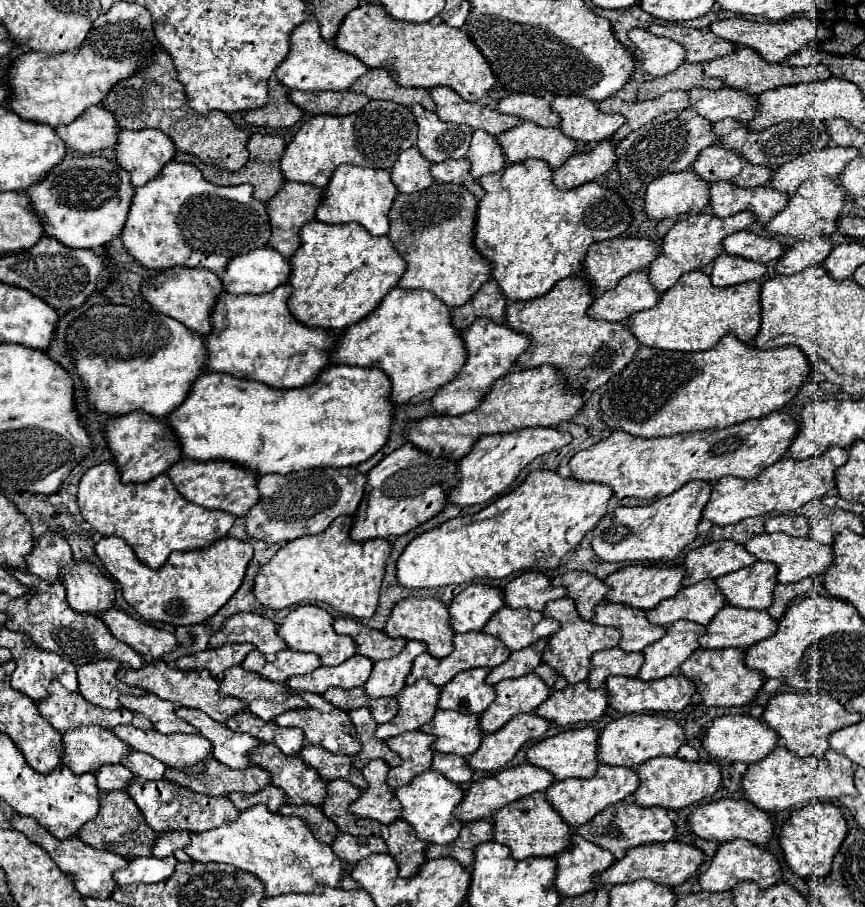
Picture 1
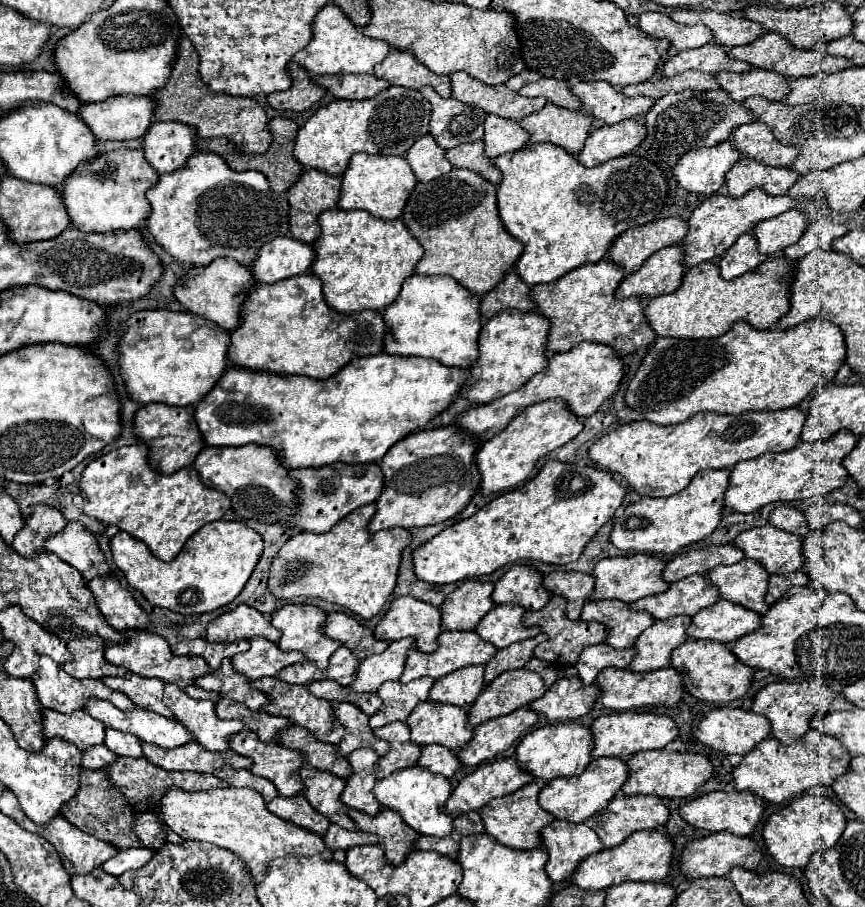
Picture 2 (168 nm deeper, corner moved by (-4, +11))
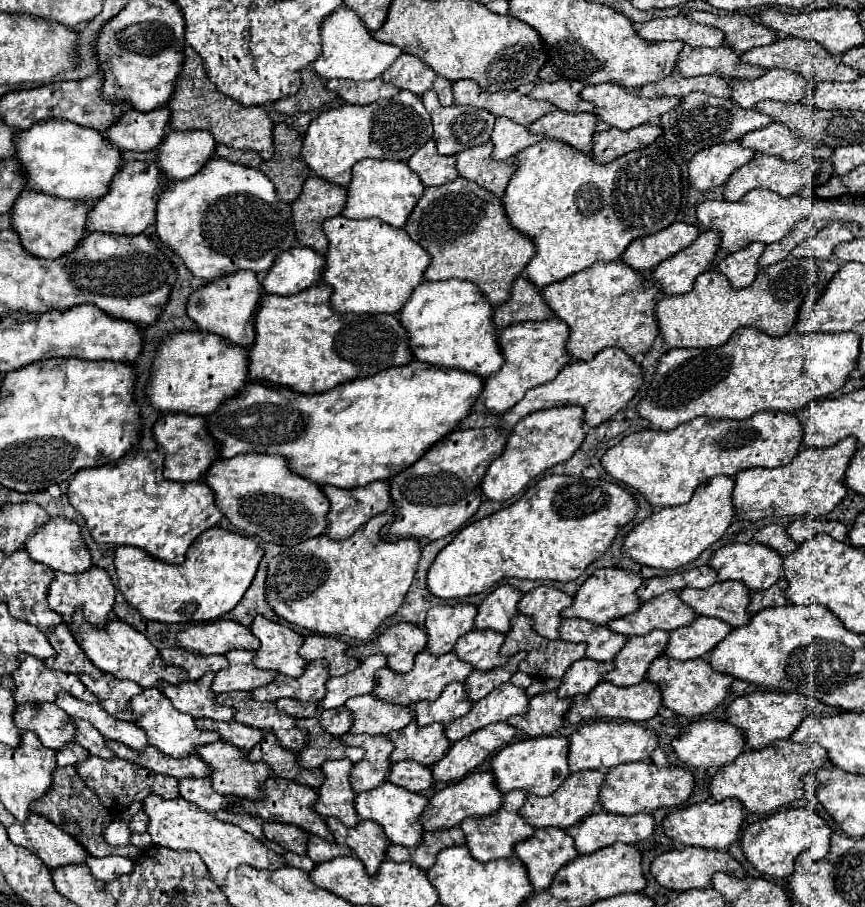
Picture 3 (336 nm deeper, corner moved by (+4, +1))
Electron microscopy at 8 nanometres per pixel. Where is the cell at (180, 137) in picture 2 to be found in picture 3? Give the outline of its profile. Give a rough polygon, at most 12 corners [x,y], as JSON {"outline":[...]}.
{"outline":[[170,131],[158,167],[170,179],[196,175],[214,157],[208,131]]}

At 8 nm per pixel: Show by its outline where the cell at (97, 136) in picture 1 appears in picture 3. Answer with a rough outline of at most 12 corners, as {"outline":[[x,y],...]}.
{"outline":[[170,109],[126,111],[104,137],[122,151],[152,151]]}

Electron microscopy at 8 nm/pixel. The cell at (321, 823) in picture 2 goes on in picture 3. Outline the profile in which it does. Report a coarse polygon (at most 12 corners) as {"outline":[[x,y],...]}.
{"outline":[[264,823],[264,837],[306,855],[308,833],[286,823]]}

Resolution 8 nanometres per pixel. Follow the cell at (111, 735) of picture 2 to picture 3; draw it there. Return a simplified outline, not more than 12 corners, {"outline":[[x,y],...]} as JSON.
{"outline":[[72,719],[76,741],[102,759],[114,759],[104,737],[82,719]]}

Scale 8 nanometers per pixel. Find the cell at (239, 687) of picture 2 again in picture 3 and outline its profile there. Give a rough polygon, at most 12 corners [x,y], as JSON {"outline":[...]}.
{"outline":[[214,673],[162,693],[178,711],[196,719],[230,721],[234,711],[216,703]]}

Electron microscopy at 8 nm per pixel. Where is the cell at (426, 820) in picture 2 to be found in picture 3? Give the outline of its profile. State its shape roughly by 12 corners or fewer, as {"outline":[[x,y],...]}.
{"outline":[[392,783],[358,793],[358,817],[390,843],[416,847],[422,793]]}

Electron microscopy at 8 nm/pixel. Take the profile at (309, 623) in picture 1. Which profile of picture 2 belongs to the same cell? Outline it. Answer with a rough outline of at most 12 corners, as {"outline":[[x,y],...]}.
{"outline":[[288,603],[272,615],[282,651],[326,667],[342,643],[322,635],[316,605]]}

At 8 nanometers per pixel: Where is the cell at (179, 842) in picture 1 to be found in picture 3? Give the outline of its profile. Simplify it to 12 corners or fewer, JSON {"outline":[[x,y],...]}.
{"outline":[[128,819],[102,831],[108,845],[130,845]]}

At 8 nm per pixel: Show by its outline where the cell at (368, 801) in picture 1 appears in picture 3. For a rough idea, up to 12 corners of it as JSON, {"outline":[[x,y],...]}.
{"outline":[[326,761],[314,811],[354,827],[352,761]]}

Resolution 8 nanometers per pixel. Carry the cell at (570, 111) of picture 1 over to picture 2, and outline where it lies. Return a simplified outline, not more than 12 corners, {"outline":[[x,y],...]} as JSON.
{"outline":[[578,83],[582,113],[602,125],[646,113],[654,101],[610,83]]}

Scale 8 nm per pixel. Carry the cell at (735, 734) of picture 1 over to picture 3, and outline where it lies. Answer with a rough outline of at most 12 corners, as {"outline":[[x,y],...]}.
{"outline":[[700,719],[672,749],[690,767],[730,765],[746,747],[738,727]]}

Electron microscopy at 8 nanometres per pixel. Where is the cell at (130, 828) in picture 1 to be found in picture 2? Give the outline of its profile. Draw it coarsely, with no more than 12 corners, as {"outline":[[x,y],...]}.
{"outline":[[80,771],[62,809],[80,831],[142,847],[134,813],[106,771]]}

